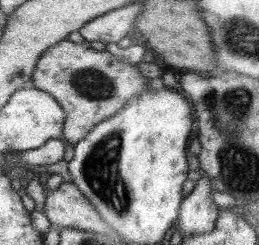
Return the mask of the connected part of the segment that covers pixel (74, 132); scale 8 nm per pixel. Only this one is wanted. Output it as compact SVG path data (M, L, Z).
M59 41L42 53L31 75L31 87L49 93L63 109L62 139L68 145L78 143L97 124L117 111L151 85L135 64L122 61L106 50L96 51L84 43Z

